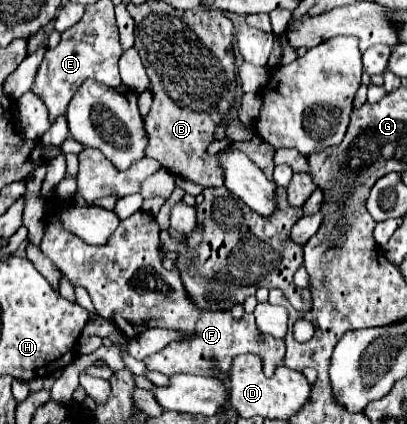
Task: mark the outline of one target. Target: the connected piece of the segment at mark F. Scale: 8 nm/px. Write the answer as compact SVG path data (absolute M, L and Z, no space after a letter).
M69 202L55 204L47 210L45 236L41 240L41 252L53 260L53 264L71 280L71 284L85 286L95 312L107 320L113 320L117 328L133 338L147 328L171 328L189 332L189 338L175 340L165 346L159 354L145 358L149 370L173 374L199 374L199 376L229 376L233 358L237 354L257 354L263 360L263 372L267 376L275 374L275 368L285 360L285 342L271 336L263 336L255 326L255 316L251 320L233 320L229 311L197 308L181 282L179 272L165 270L161 266L161 246L159 246L159 224L147 212L135 212L133 216L120 222L113 236L103 246L89 246L75 234L69 234L61 226L59 214L69 208Z

